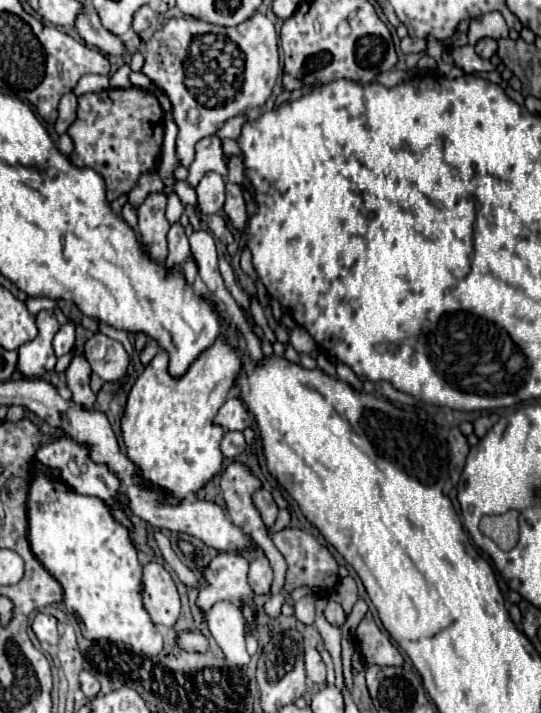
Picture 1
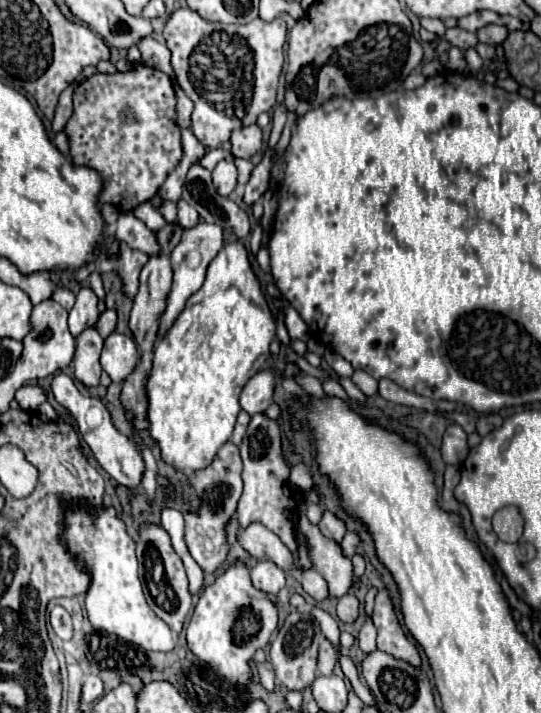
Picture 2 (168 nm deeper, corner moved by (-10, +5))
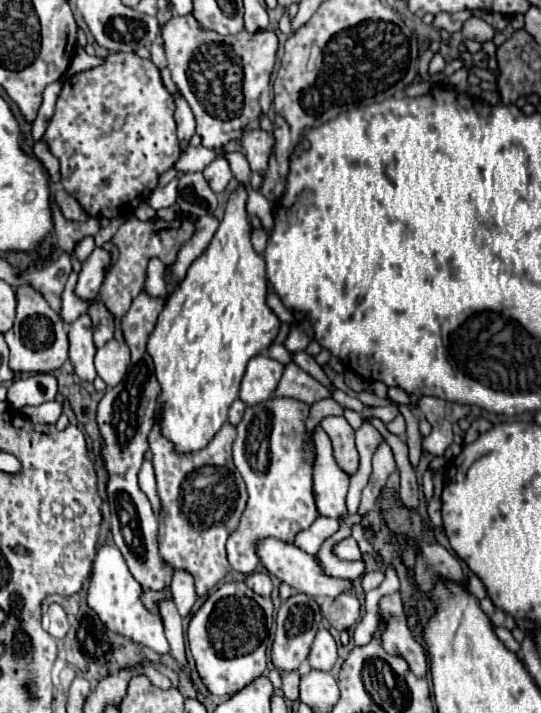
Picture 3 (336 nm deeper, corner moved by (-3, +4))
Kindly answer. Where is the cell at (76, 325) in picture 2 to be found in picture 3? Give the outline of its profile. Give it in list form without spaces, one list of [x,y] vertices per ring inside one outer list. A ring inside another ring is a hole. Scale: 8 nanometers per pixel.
[[[95,247],[93,253],[81,263],[75,293],[81,299],[93,299],[105,279],[105,271],[109,265],[111,265],[111,253],[103,247]]]

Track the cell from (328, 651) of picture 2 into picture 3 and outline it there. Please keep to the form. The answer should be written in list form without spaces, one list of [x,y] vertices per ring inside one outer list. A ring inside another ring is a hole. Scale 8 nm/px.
[[[323,627],[323,629],[317,631],[317,637],[311,645],[309,663],[311,663],[313,669],[331,671],[335,661],[337,661],[337,643],[335,643],[333,635]]]

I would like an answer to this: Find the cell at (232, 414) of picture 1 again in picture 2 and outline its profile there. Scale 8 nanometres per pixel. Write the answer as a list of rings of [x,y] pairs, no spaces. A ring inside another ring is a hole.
[[[260,370],[242,388],[242,394],[240,394],[242,410],[246,410],[250,416],[262,414],[272,404],[272,392],[274,392],[274,372]]]

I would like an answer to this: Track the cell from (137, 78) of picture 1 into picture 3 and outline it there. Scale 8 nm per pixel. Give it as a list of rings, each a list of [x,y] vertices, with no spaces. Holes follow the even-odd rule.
[[[77,45],[77,51],[75,51],[73,59],[71,59],[71,67],[67,69],[67,75],[71,77],[71,75],[75,75],[75,73],[81,73],[81,71],[85,71],[85,69],[91,69],[91,67],[99,65],[101,61],[103,61],[101,57],[87,55],[87,53],[85,53],[85,49]]]

